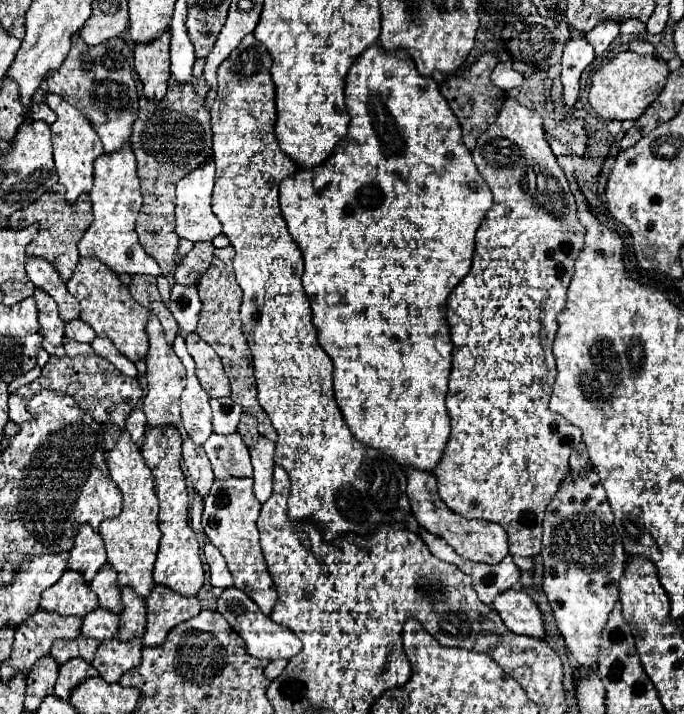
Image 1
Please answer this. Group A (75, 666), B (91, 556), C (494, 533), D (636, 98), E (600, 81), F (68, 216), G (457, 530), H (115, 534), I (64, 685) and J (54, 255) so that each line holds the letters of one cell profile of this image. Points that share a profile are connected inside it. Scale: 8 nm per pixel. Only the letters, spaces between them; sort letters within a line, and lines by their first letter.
A I
B
C G
D E
F J
H

